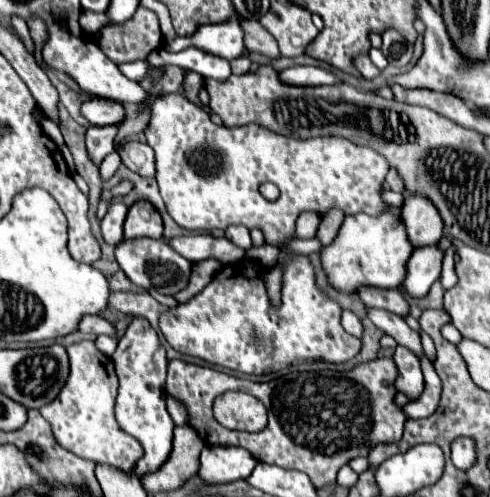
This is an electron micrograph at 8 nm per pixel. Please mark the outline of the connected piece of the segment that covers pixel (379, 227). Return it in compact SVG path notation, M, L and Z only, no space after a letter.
M358 214L358 218L344 218L332 244L320 250L320 262L334 290L340 294L358 294L362 286L398 288L404 278L404 262L408 262L412 252L414 248L406 238L404 224L396 216L382 214L380 218L372 218Z

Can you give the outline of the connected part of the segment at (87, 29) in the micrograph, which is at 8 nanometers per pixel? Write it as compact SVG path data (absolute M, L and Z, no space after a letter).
M82 12L80 14L80 26L84 34L96 34L104 22L108 22L108 18L104 18L104 14L94 14L94 12Z

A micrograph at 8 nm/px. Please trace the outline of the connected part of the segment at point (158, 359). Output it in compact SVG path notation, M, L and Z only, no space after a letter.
M134 318L126 334L120 338L112 360L116 362L116 374L120 378L120 390L116 398L116 420L120 428L134 436L144 448L144 456L134 468L134 474L138 478L144 478L144 474L156 472L172 452L174 422L166 412L164 402L164 380L168 366L166 350L160 344L158 334L150 328L150 324L144 318Z

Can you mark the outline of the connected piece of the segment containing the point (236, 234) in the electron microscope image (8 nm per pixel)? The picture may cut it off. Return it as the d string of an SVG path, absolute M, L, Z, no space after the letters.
M230 226L226 230L226 238L230 238L232 244L236 244L238 248L246 250L246 248L252 248L252 240L250 240L250 232L246 226Z

